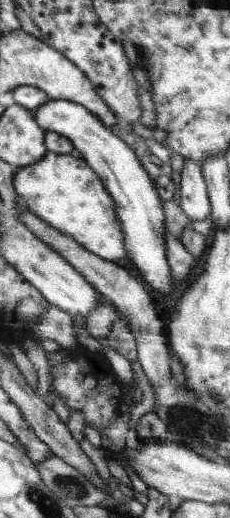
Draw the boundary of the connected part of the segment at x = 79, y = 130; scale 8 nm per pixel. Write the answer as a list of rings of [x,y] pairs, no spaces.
[[[55,99],[34,110],[40,128],[66,136],[82,159],[95,170],[96,176],[104,182],[108,192],[115,200],[120,230],[124,233],[124,247],[128,258],[134,262],[148,284],[162,296],[172,292],[170,265],[166,258],[166,225],[162,208],[163,201],[154,188],[154,183],[146,170],[140,165],[134,150],[124,140],[114,135],[99,120],[98,116],[83,105],[69,99]]]

